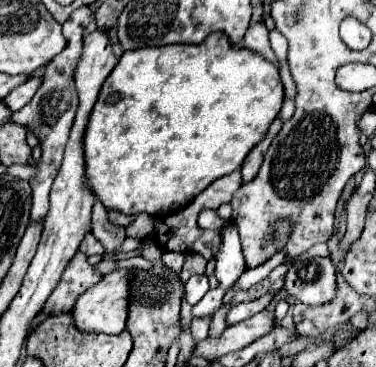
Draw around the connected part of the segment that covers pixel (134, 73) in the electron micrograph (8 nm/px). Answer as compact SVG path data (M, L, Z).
M210 33L198 45L166 45L166 47L146 47L146 49L128 51L120 57L118 65L112 69L112 75L108 75L108 79L104 81L98 101L88 117L88 125L86 125L84 141L82 141L88 187L102 201L102 205L108 211L114 209L124 215L140 215L140 213L170 215L170 213L176 213L182 207L186 207L188 203L192 203L194 197L198 193L202 193L212 181L216 181L232 171L238 171L242 167L242 161L248 155L248 151L264 139L270 123L274 121L274 117L278 115L278 111L282 107L282 99L284 99L284 87L278 77L278 69L270 61L266 61L260 53L254 53L250 49L232 49L228 37L222 33Z

